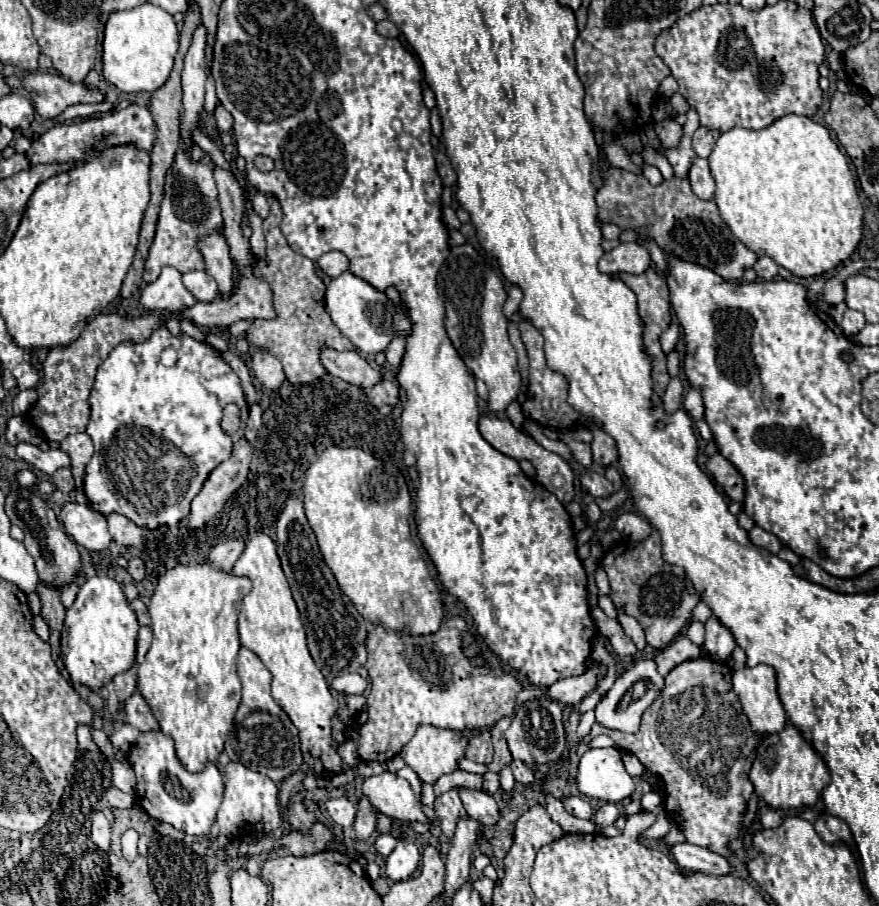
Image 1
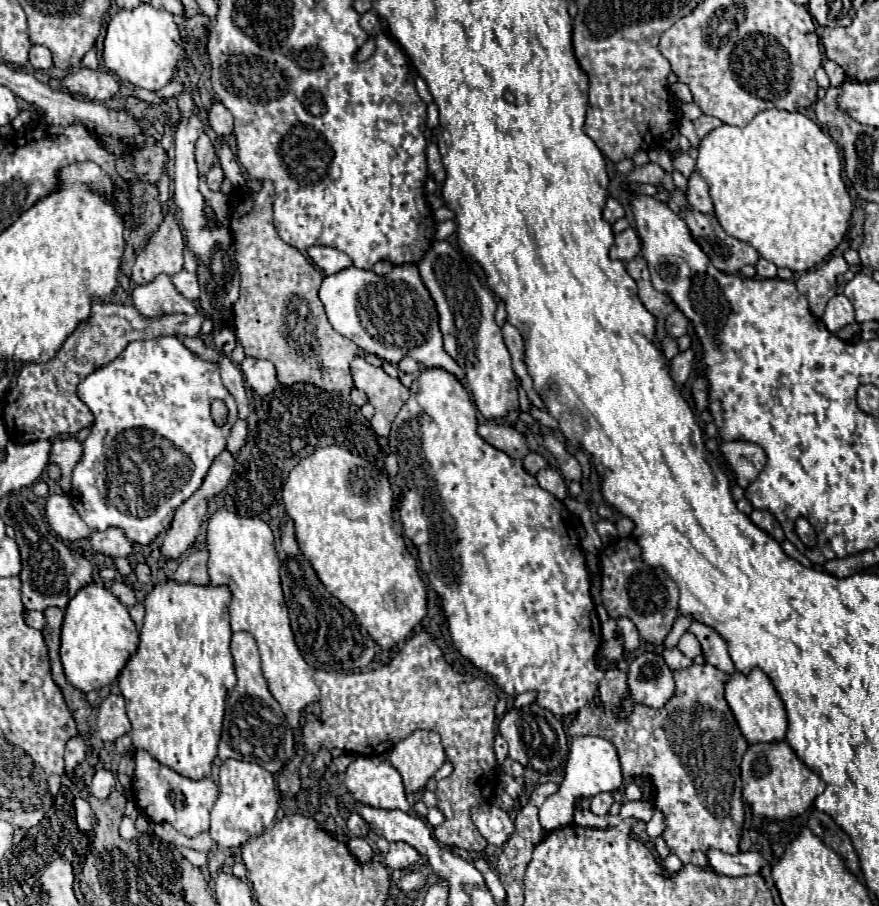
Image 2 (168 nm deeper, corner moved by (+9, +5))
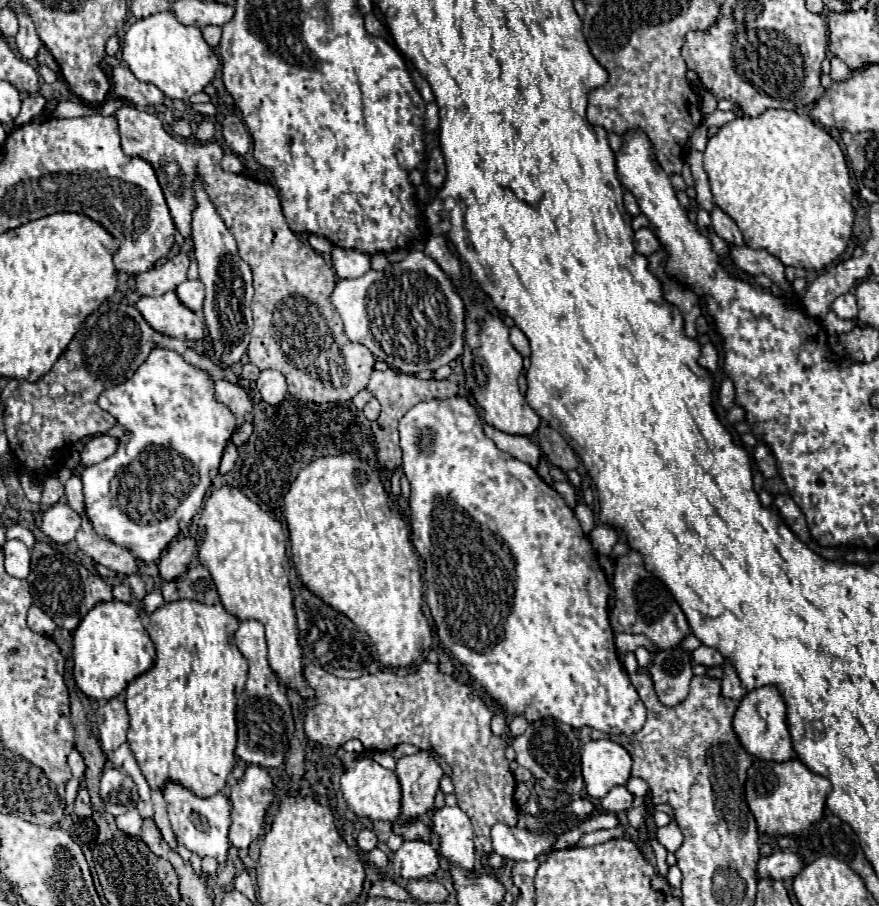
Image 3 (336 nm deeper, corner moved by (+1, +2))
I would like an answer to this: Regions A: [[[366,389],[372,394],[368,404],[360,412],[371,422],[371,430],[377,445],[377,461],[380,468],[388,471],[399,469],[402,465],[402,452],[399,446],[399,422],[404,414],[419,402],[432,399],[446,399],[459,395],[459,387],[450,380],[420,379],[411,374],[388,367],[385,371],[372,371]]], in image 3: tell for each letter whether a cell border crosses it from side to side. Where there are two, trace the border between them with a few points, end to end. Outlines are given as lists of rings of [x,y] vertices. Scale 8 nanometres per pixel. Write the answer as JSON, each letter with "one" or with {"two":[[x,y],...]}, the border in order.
{"A":{"two":[[372,397],[381,408],[377,418],[371,422]]}}

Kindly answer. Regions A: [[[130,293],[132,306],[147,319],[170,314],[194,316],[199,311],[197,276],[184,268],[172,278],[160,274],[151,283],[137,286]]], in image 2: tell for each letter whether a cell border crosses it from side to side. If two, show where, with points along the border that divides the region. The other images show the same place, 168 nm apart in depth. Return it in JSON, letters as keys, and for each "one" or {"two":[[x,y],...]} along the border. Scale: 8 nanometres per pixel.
{"A":{"two":[[171,278],[173,286],[183,296],[196,303]]}}

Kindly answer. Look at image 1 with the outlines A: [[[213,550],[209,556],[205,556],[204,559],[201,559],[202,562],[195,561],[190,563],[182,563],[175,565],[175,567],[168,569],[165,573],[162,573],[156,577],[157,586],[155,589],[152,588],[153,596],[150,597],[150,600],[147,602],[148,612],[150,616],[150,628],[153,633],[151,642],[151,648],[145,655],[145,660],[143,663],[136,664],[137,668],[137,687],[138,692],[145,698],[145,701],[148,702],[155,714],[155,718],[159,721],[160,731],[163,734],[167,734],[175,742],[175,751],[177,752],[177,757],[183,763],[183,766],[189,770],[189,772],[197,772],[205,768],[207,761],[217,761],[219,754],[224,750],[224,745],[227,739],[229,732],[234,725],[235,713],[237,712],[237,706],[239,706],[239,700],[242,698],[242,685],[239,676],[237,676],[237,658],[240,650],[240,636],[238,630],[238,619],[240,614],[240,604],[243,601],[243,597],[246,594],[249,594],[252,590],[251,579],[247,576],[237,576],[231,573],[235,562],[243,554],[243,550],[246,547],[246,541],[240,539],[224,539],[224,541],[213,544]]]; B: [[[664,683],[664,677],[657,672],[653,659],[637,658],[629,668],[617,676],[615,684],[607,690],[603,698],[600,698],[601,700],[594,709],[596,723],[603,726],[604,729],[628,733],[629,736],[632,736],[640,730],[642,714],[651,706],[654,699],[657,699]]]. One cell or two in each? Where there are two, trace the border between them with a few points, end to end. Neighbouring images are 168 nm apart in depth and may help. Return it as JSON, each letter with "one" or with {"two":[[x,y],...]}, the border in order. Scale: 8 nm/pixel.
{"A":{"two":[[203,559],[217,567],[230,573]]},"B":"one"}

